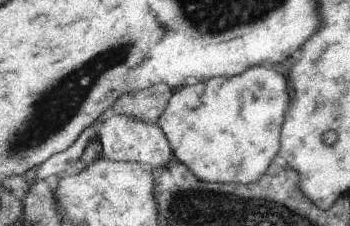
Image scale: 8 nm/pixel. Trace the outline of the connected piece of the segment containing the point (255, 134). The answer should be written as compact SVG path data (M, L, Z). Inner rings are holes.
M256 66L240 76L212 78L208 82L198 82L194 86L188 85L182 90L173 91L172 102L159 123L172 142L175 157L186 165L192 176L207 183L249 185L264 178L274 161L272 158L278 152L286 108L288 94L284 76L274 68Z

